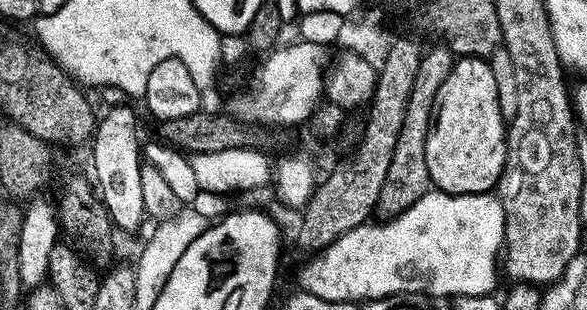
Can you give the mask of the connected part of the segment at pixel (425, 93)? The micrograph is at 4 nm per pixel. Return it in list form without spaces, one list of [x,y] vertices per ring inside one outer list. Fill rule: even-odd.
[[[430,48],[426,50],[430,58],[424,53],[420,64],[416,68],[416,76],[412,80],[412,92],[404,108],[404,122],[400,124],[400,134],[396,136],[396,150],[392,152],[392,164],[388,164],[388,176],[384,176],[384,188],[380,188],[380,196],[376,207],[377,213],[383,219],[389,220],[416,204],[432,189],[428,160],[426,159],[426,145],[430,124],[434,121],[434,101],[440,92],[440,84],[448,80],[448,72],[452,72],[456,58],[445,48]]]

